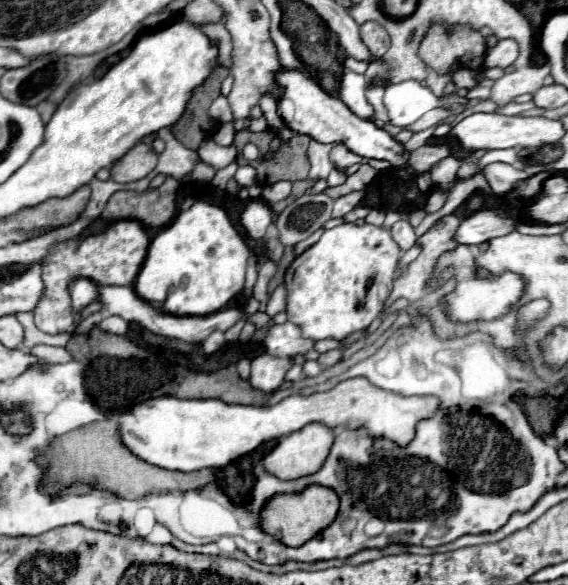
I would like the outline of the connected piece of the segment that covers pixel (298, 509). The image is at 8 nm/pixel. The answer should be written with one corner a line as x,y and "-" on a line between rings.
308,487
298,495
274,495
268,507
262,511
262,529
288,547
300,547
306,541
320,537
322,531
332,525
340,509
340,497
328,487

